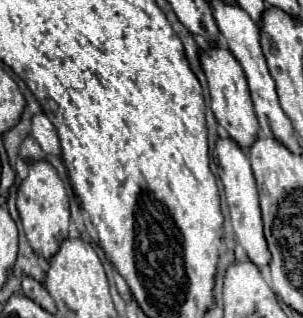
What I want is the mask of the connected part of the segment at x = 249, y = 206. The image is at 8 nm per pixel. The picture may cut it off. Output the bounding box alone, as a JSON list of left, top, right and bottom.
[216,138,270,268]

